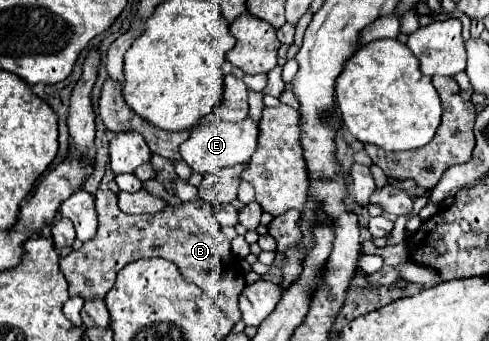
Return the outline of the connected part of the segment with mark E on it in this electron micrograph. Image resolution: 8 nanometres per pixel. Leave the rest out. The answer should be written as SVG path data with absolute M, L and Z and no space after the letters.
M247 116L241 122L209 122L209 124L199 124L191 130L189 140L185 140L179 148L183 160L193 168L193 172L199 174L209 174L209 172L219 172L221 168L235 166L235 164L245 164L253 158L255 150L259 144L259 122Z

